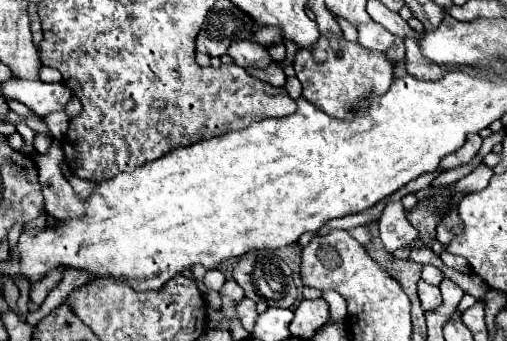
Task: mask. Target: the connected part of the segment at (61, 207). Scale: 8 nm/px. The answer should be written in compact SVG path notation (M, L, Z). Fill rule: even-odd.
M52 143L46 155L36 157L36 167L38 167L38 177L42 185L42 195L44 195L44 205L48 215L58 217L58 219L74 219L82 215L82 205L74 197L74 191L66 177L62 175L60 163L64 161L62 147L58 143Z

